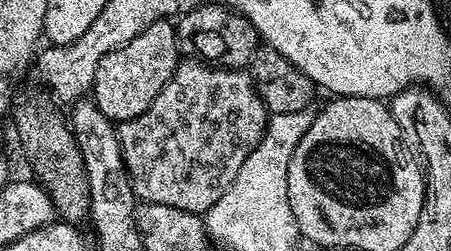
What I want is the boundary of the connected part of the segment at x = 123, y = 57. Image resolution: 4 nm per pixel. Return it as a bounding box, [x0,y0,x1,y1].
[92,18,180,122]

